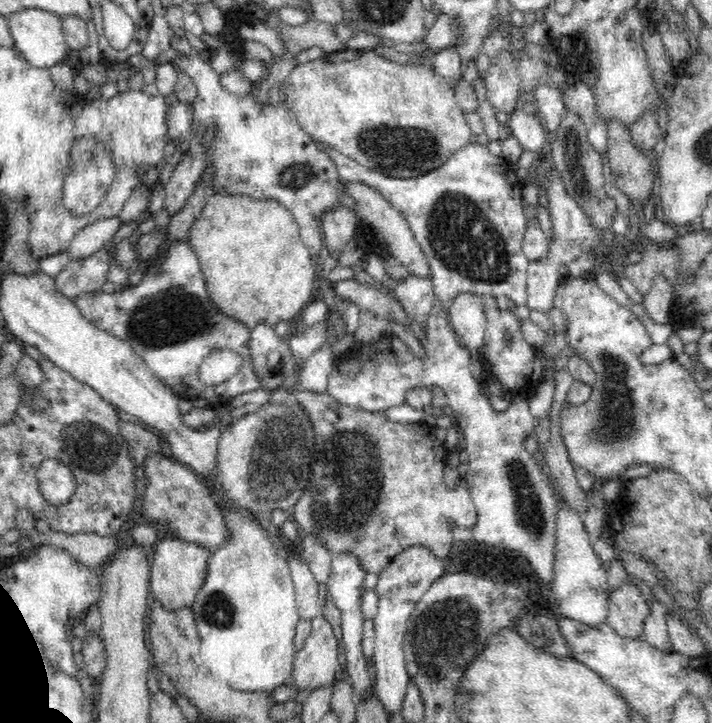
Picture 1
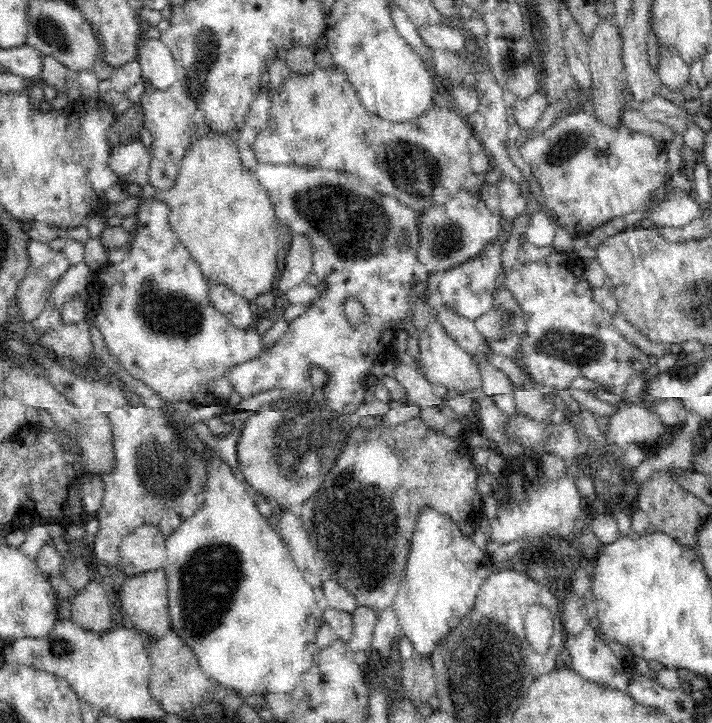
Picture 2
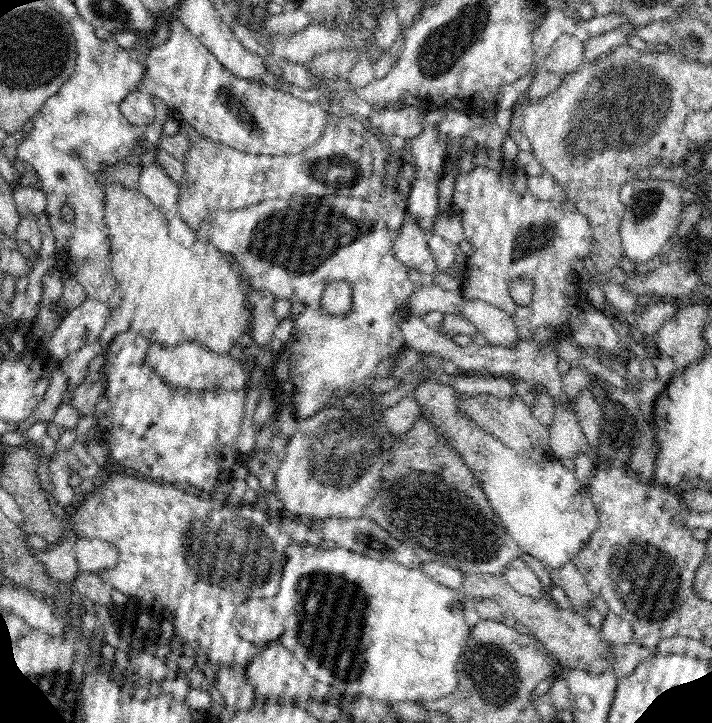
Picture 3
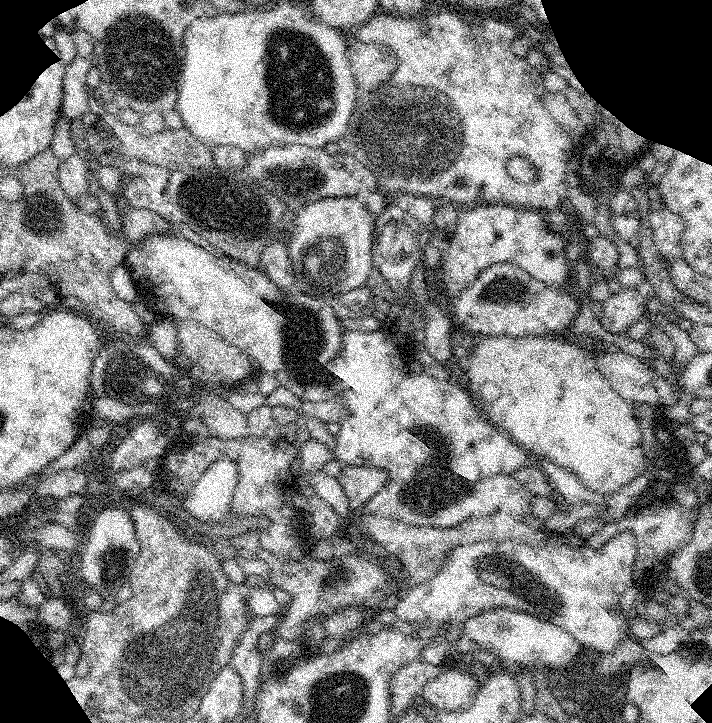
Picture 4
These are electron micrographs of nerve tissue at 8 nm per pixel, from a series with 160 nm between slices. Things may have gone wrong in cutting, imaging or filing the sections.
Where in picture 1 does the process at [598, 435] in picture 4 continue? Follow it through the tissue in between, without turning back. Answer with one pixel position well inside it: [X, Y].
[259, 271]

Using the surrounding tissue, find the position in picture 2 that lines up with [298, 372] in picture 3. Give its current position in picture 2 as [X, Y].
[290, 345]

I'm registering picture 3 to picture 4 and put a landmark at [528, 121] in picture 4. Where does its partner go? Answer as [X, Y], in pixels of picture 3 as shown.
[120, 542]

